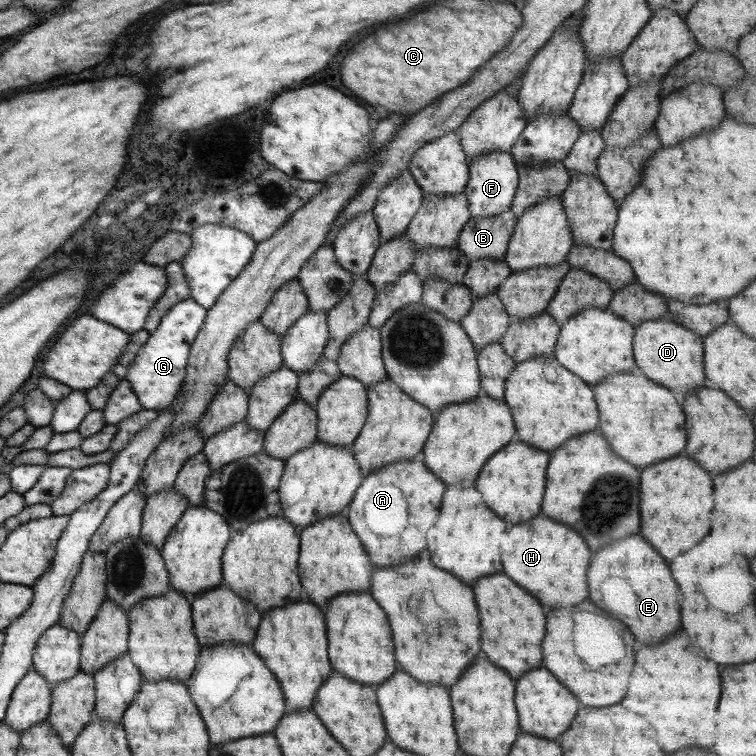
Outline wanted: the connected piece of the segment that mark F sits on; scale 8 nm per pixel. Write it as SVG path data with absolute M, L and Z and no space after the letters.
M499 150L479 153L472 162L468 162L468 179L463 195L467 199L470 217L497 215L510 208L518 185L516 166L509 152Z

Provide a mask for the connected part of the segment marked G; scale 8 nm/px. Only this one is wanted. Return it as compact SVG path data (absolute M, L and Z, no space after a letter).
M185 299L173 303L170 310L157 323L157 329L149 334L147 341L139 349L137 357L129 365L124 378L129 382L129 388L135 394L141 409L160 411L176 398L181 382L185 378L191 343L195 340L204 317L205 311L201 306L191 299Z

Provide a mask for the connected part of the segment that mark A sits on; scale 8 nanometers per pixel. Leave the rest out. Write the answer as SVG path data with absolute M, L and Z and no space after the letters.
M420 458L393 461L362 477L344 515L369 560L375 566L393 566L425 548L425 530L437 520L444 492L445 483L437 480Z

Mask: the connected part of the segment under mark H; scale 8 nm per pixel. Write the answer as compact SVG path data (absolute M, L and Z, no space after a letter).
M542 515L509 526L505 538L501 538L501 574L523 586L543 606L573 606L587 598L585 570L589 556L591 552L577 532Z

